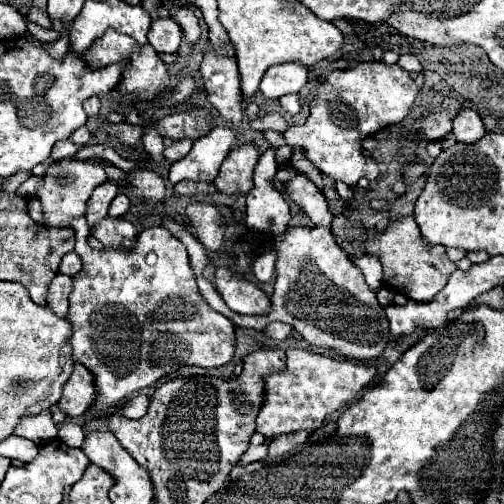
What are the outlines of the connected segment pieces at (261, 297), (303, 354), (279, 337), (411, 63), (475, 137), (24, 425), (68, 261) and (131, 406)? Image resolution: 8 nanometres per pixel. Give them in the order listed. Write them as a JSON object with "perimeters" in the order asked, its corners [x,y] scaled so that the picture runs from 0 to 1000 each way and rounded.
{"perimeters":[[[[429,532],[425,567],[444,599],[472,623],[532,623],[540,615],[536,587],[500,560],[460,544],[452,532]]],[[[575,690],[567,698],[567,738],[528,750],[528,790],[508,829],[508,853],[532,869],[587,853],[619,857],[639,845],[655,817],[706,790],[714,770],[722,770],[742,742],[746,730],[734,722],[706,722],[694,714],[671,714],[643,702]]],[[[536,639],[536,643],[528,647],[524,663],[528,663],[528,671],[536,671],[536,675],[544,675],[544,679],[560,679],[560,675],[567,675],[567,671],[571,671],[575,655],[579,655],[579,651],[575,651],[575,643]]],[[[798,107],[790,119],[790,131],[798,131],[806,143],[833,143],[837,131],[821,107]]],[[[921,218],[921,222],[909,222],[909,230],[901,234],[901,258],[897,262],[901,262],[909,282],[937,286],[937,282],[948,282],[964,266],[964,254],[960,254],[948,222]]],[[[87,813],[75,825],[44,825],[44,837],[36,837],[36,845],[28,849],[28,861],[56,869],[67,881],[91,881],[111,869],[115,849],[103,833],[103,817]]],[[[139,500],[139,504],[131,504],[131,508],[123,512],[115,540],[119,540],[119,544],[131,544],[131,548],[147,548],[147,544],[159,540],[159,532],[163,532],[163,516],[155,512],[151,500]]],[[[286,782],[262,786],[246,802],[246,810],[238,813],[238,821],[250,825],[250,829],[282,829],[290,821],[290,813],[294,813],[294,802],[298,802],[298,790],[294,786],[286,786]]]]}

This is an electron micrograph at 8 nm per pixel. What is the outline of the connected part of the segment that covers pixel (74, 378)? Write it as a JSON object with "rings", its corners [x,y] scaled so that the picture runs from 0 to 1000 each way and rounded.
{"rings":[[[147,722],[147,738],[143,738],[143,746],[139,746],[139,754],[131,762],[187,762],[187,754],[183,754],[179,738],[167,726]]]}

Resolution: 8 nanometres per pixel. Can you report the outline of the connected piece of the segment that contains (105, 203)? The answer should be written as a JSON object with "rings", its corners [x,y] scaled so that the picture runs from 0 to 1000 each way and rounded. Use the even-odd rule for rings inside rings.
{"rings":[[[206,361],[183,381],[183,389],[175,397],[175,417],[171,417],[171,433],[175,433],[179,452],[194,437],[214,429],[214,413],[218,413],[230,385],[234,385],[234,365],[226,365],[226,361]]]}

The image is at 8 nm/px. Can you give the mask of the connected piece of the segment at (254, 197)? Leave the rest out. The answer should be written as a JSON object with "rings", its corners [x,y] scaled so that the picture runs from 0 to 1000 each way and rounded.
{"rings":[[[528,298],[504,333],[504,373],[488,385],[488,444],[516,460],[563,460],[575,444],[575,409],[540,361],[548,337],[544,298]]]}

